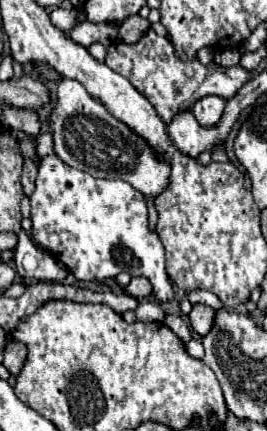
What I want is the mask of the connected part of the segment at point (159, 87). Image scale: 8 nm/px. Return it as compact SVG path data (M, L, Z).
M153 30L135 44L113 42L107 48L107 52L109 52L107 66L119 72L121 76L125 76L151 102L151 106L155 108L155 112L161 116L165 124L171 122L177 110L189 110L191 104L203 96L215 94L223 100L229 100L231 96L235 96L235 92L239 92L239 88L247 80L251 80L251 72L241 66L221 68L217 64L201 66L199 60L193 60L193 62L179 60L173 52L171 42L165 36L157 36Z

